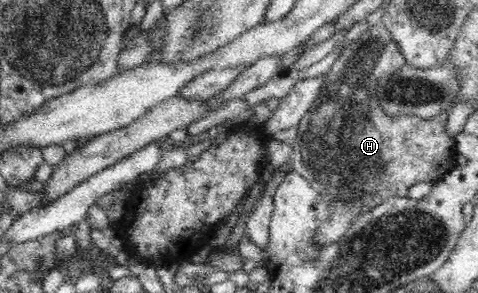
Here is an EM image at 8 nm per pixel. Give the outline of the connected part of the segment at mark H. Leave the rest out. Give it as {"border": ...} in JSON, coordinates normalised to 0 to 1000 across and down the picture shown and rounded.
{"border":[[[799,75],[778,85],[738,150],[730,150],[676,259],[676,297],[651,372],[628,406],[623,468],[611,488],[613,580],[632,601],[676,672],[690,734],[661,782],[657,836],[705,829],[755,727],[776,720],[793,693],[826,672],[851,672],[864,628],[914,625],[948,584],[948,549],[964,505],[952,468],[935,461],[937,389],[902,406],[872,396],[810,392],[793,358],[785,290],[789,270],[826,249],[847,222],[835,154]]]}

